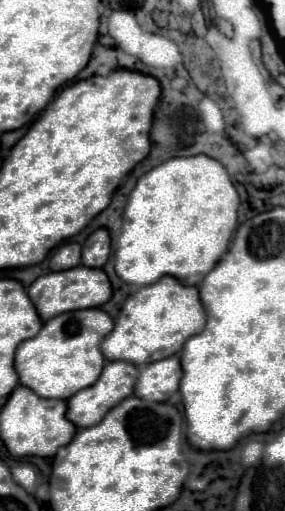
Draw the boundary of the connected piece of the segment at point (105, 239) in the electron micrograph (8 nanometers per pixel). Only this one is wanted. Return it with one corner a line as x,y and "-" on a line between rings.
98,228
88,236
82,248
82,264
88,268
102,268
110,256
110,232

